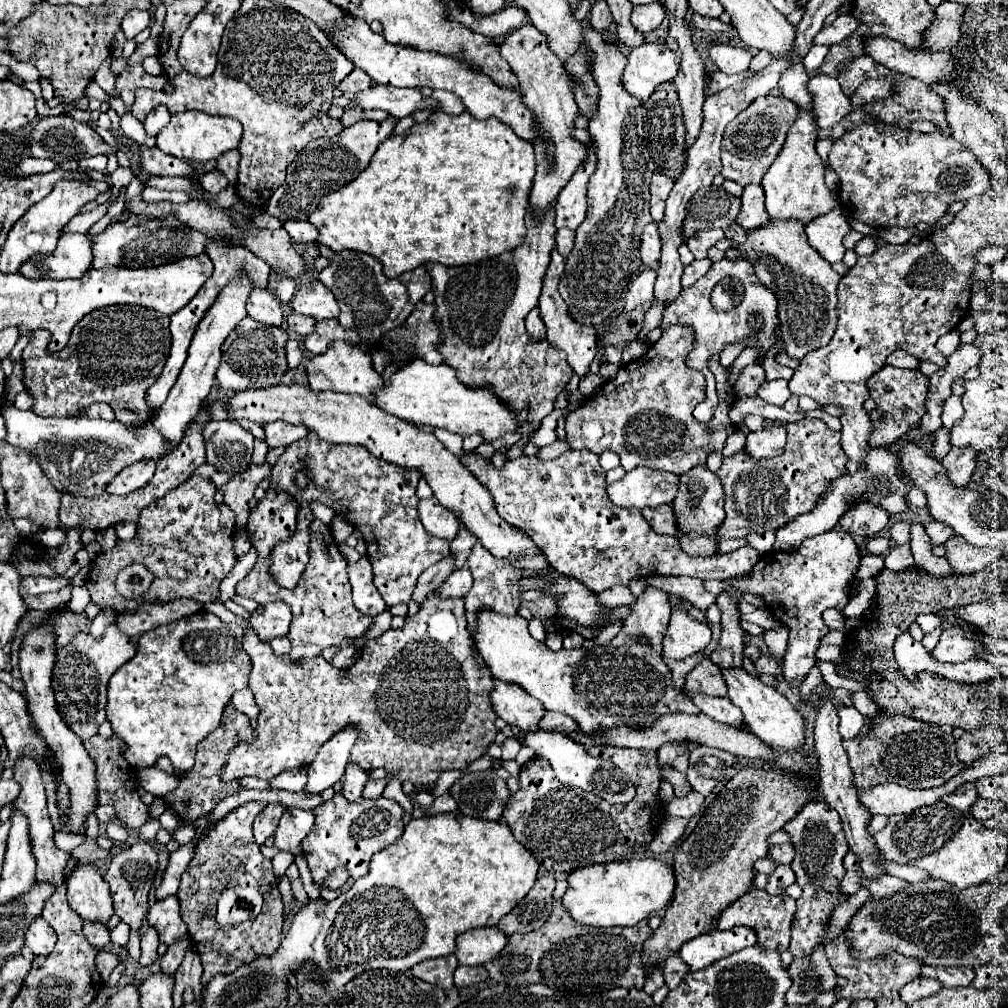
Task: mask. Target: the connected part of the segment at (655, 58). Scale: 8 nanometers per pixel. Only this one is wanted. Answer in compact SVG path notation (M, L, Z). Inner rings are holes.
M645 42L629 52L623 84L635 98L647 100L659 84L673 80L677 72L677 54L665 42Z

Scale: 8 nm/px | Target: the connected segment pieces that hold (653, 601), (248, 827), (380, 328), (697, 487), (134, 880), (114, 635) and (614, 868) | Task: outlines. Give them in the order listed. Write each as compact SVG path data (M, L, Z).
M647 586L647 590L637 598L637 602L635 604L631 604L631 614L629 614L629 618L625 618L625 626L623 626L623 630L607 644L607 646L593 646L593 648L579 648L579 650L559 650L559 652L553 652L553 650L549 650L547 646L545 646L545 642L539 642L539 640L535 640L531 634L529 634L529 630L527 630L527 620L525 618L521 618L521 616L501 616L501 614L495 614L495 612L491 612L491 610L483 610L483 612L479 612L479 624L477 624L477 636L475 636L475 642L477 642L477 650L479 650L479 654L481 654L481 658L485 660L485 664L489 666L489 670L491 670L491 674L497 678L501 678L501 680L505 680L505 682L515 682L515 684L519 684L519 686L523 686L531 696L535 696L541 704L543 704L543 710L547 710L547 712L563 712L563 714L567 714L567 716L571 716L575 722L577 722L577 728L579 728L579 732L583 732L583 734L587 734L587 736L591 736L591 734L595 734L595 732L599 732L599 730L603 730L603 728L613 728L613 726L621 726L621 724L629 724L631 728L639 728L639 730L643 730L643 728L649 728L653 722L655 722L655 718L661 718L661 716L667 716L667 714L677 714L677 712L683 712L683 714L701 714L701 710L681 692L681 690L677 690L675 686L673 686L673 676L671 676L671 670L669 670L669 666L663 662L663 650L661 650L661 646L663 646L663 634L667 632L667 622L669 622L669 616L671 616L671 606L669 606L669 602L667 602L667 594L665 592L661 592L661 590L655 590L655 588L649 588Z
M245 802L207 834L195 848L195 856L181 876L179 900L181 916L189 926L189 934L203 962L203 984L219 972L231 972L241 964L251 962L257 954L271 954L283 938L283 898L279 894L279 880L273 874L271 860L267 860L255 842L252 825L255 816L267 802Z
M319 244L319 252L329 260L329 266L319 272L319 280L335 294L335 300L339 302L339 322L345 328L357 328L361 342L367 348L373 348L383 332L403 324L413 306L431 290L431 276L425 266L417 266L415 270L389 280L381 272L381 262L371 254L355 250L335 252L323 244Z
M695 466L691 468L687 474L679 476L679 494L673 500L673 510L675 516L679 520L679 532L687 532L687 530L703 530L705 534L715 534L717 526L723 522L725 518L725 494L723 494L723 486L719 482L719 478L707 468L707 466Z
M137 842L117 856L113 856L107 872L105 872L105 882L111 888L111 900L115 914L131 926L131 938L127 942L127 957L131 960L139 960L141 956L140 941L142 936L142 927L147 912L149 912L149 890L153 886L157 872L157 852L149 842Z
M111 624L101 640L95 640L91 634L81 632L75 636L75 640L69 642L69 646L61 648L57 654L57 662L55 666L61 666L61 716L65 720L65 724L81 738L91 738L97 734L97 728L101 726L101 722L105 722L105 704L107 704L107 682L113 676L113 672L117 668L121 668L127 660L131 660L135 654L135 642L123 634L121 630L117 630L115 624Z
M655 858L623 860L611 864L591 864L573 870L567 876L569 888L563 894L563 908L579 924L607 928L607 926L635 926L651 912L667 906L673 898L675 876L673 868Z

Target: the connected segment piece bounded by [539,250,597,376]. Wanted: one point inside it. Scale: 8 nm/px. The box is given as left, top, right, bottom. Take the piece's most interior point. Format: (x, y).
(578, 340)

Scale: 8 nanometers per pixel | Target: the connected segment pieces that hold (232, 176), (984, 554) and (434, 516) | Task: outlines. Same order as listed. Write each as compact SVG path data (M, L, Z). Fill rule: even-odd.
M235 148L235 150L229 150L229 152L221 154L221 158L217 160L217 170L221 170L227 176L229 184L235 184L237 182L239 158L241 158L241 152L239 152L239 148Z
M955 536L945 542L945 558L949 560L949 566L955 574L973 574L987 566L991 566L995 560L999 560L1003 554L995 548L975 548L963 538Z
M435 496L419 500L419 520L423 522L429 534L445 540L453 540L453 536L459 530L457 516L449 508L441 506Z

